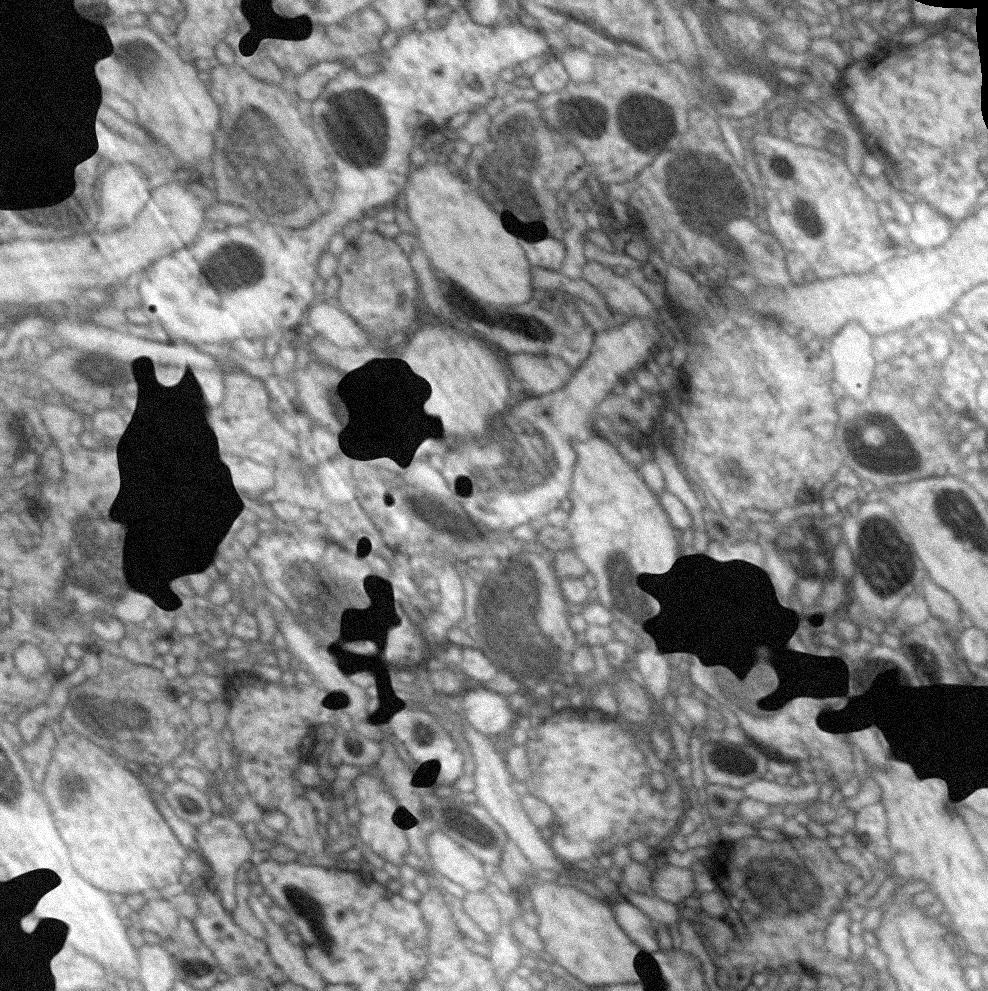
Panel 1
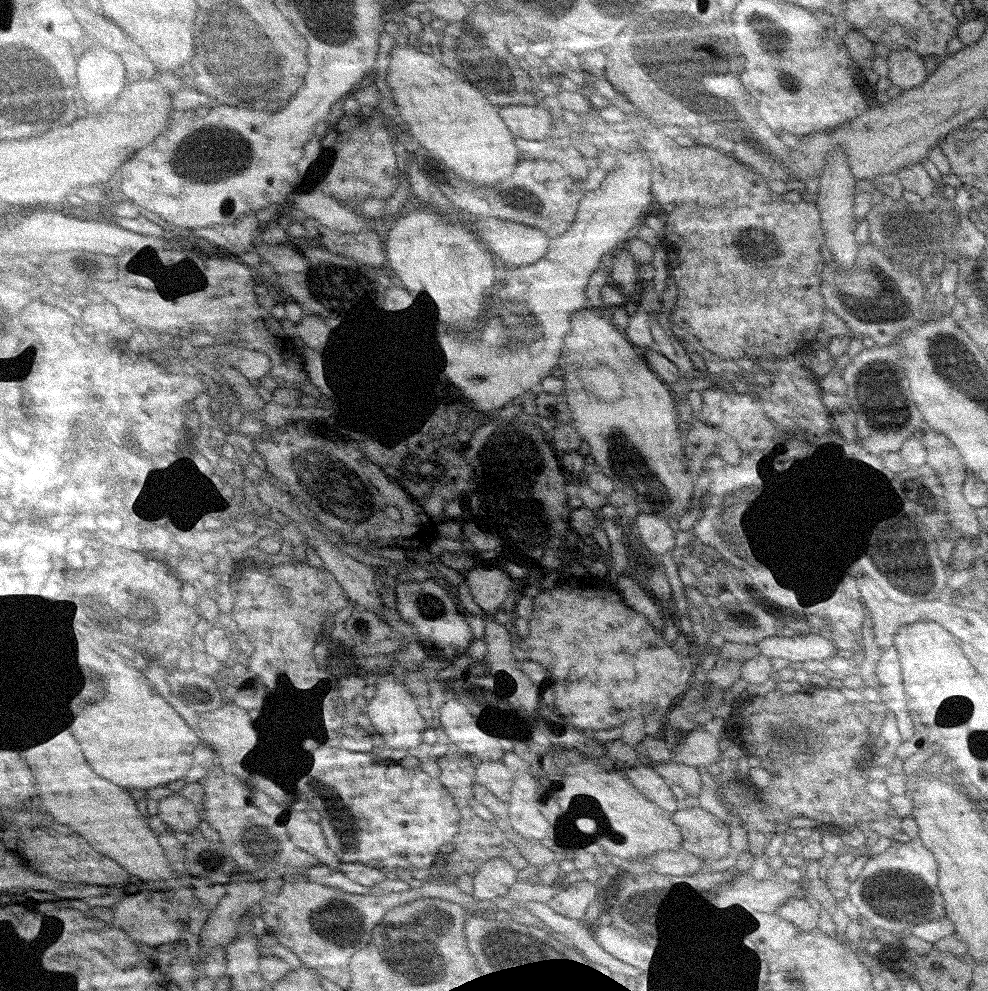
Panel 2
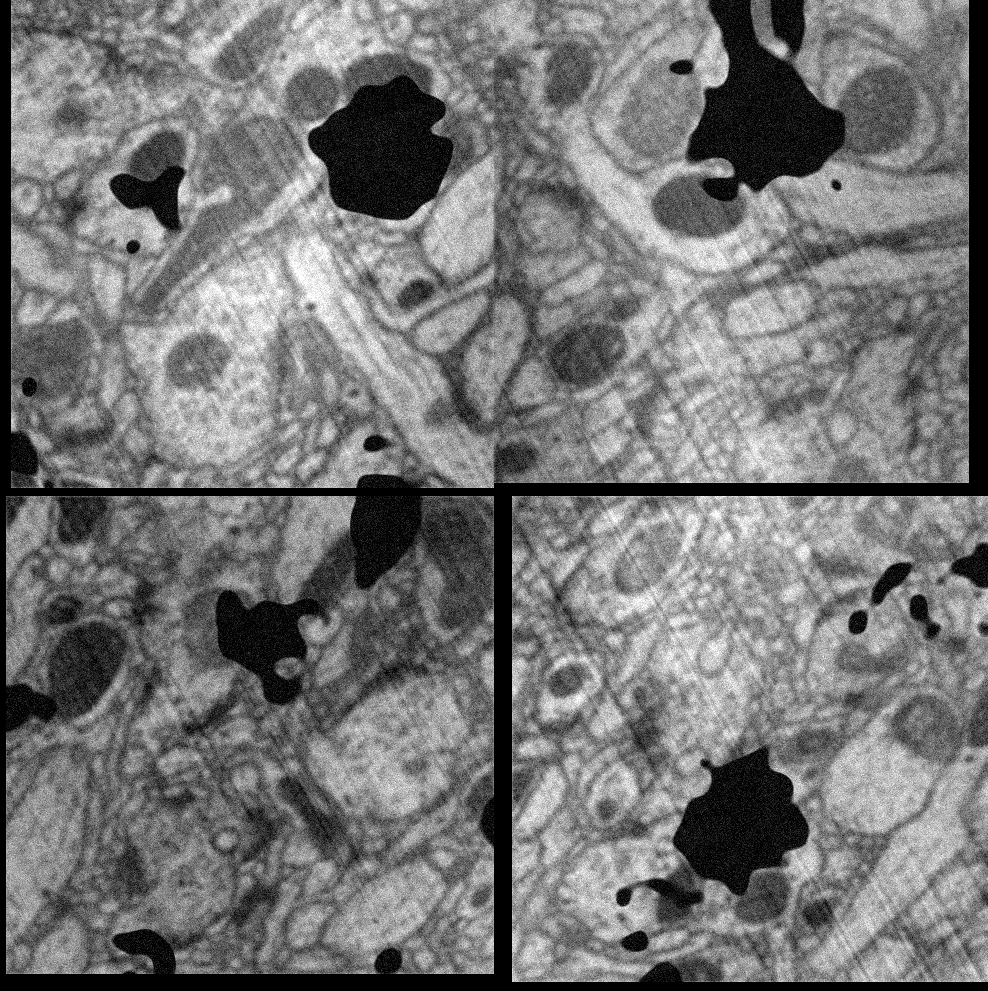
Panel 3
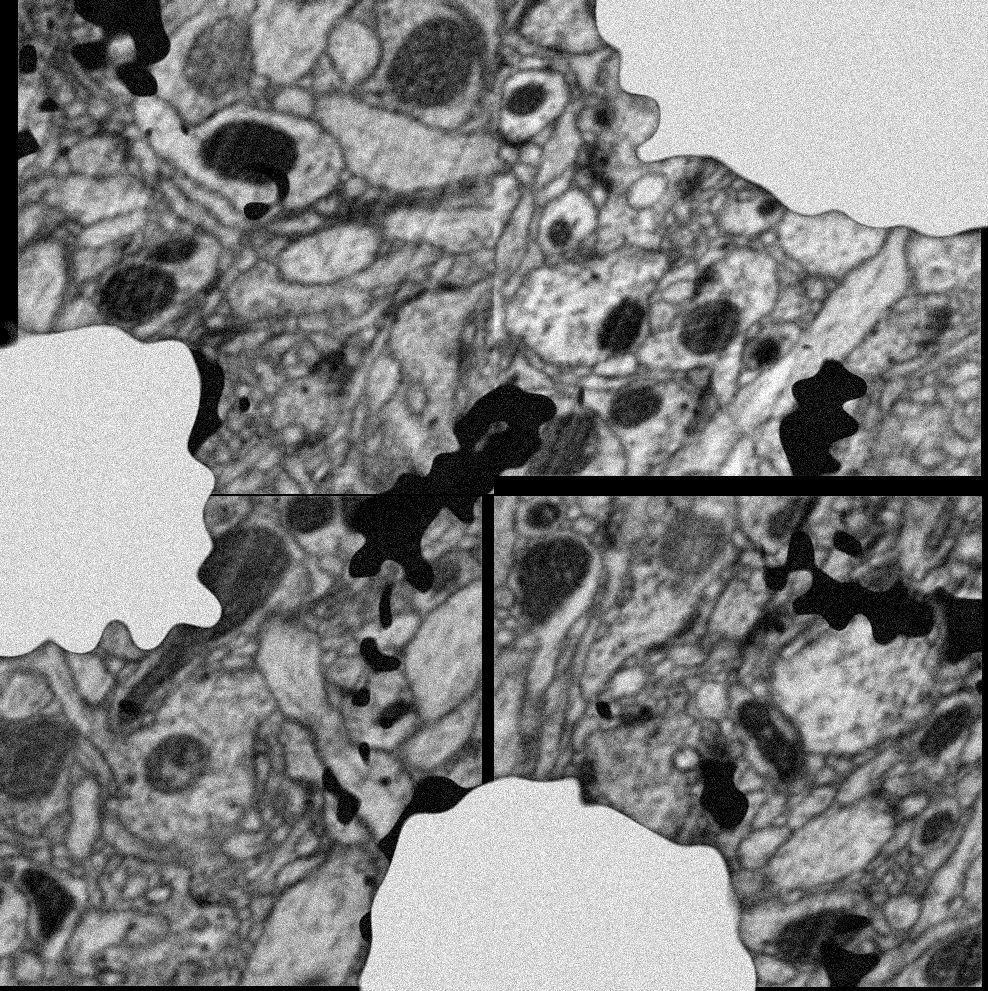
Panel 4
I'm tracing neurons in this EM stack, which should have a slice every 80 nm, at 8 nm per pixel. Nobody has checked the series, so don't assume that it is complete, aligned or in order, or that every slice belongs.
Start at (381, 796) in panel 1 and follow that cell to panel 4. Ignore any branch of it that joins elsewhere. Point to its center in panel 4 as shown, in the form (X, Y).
(566, 219)

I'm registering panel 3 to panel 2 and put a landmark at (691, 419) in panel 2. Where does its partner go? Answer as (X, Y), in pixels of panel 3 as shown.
(276, 516)

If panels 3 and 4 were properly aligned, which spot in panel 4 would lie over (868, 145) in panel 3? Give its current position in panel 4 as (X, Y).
(426, 101)

